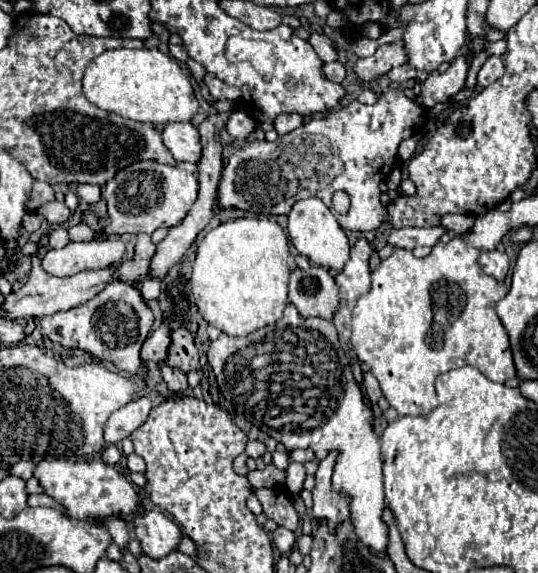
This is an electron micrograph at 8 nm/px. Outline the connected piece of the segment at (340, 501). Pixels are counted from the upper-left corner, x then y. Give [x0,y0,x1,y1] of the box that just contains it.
[314,452,350,530]

